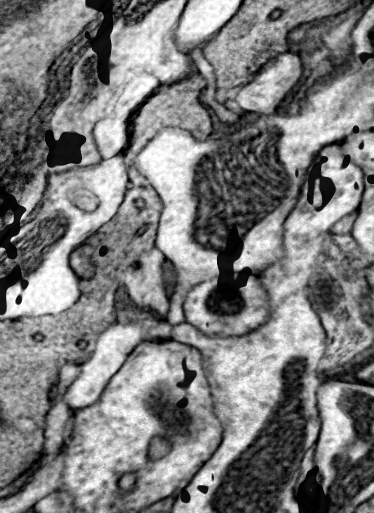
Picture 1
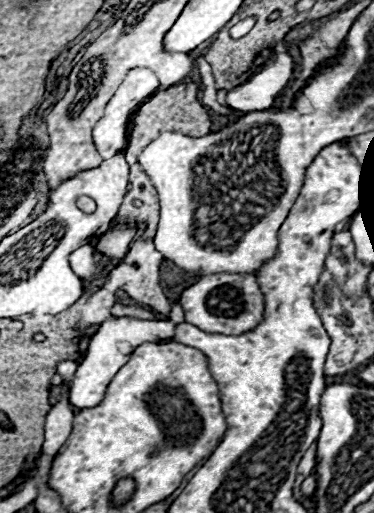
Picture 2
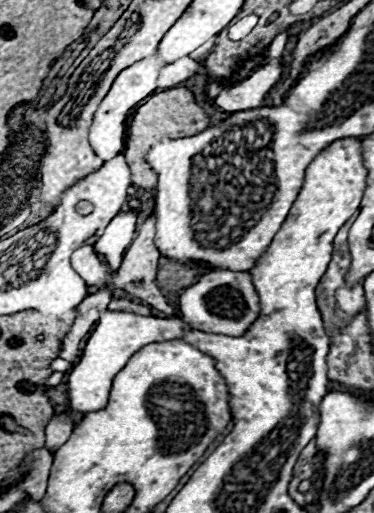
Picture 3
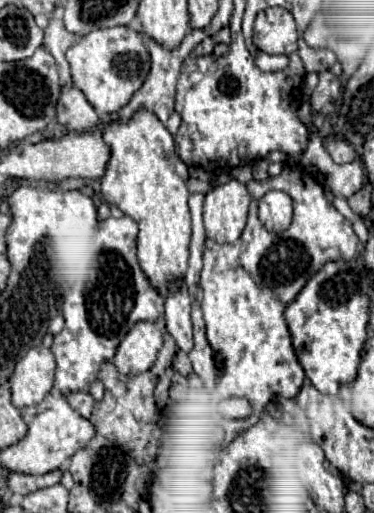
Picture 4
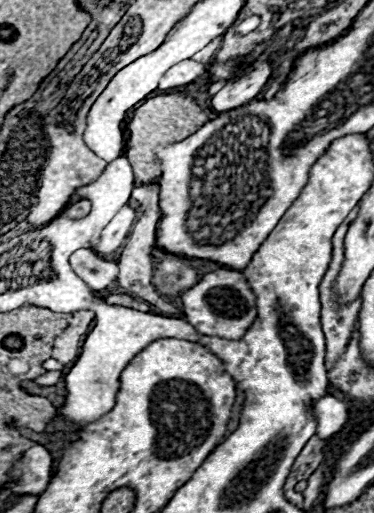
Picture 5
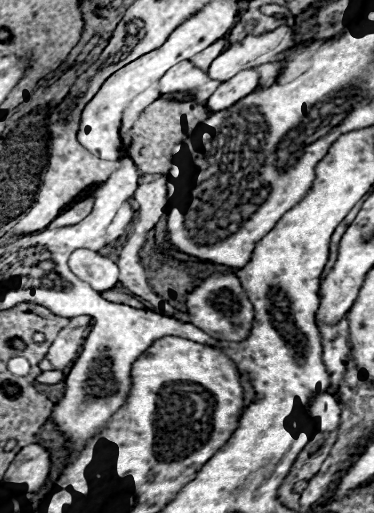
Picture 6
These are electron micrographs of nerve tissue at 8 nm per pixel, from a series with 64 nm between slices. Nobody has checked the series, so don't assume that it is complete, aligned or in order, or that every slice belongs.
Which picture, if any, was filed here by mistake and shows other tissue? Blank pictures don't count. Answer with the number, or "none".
4

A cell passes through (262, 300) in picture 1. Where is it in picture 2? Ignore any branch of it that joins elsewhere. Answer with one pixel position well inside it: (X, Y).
(225, 304)

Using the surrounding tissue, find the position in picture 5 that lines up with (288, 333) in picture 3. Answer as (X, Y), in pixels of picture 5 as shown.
(288, 333)

